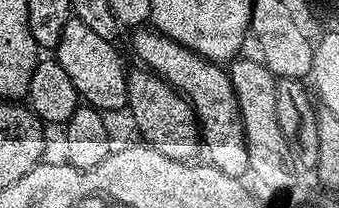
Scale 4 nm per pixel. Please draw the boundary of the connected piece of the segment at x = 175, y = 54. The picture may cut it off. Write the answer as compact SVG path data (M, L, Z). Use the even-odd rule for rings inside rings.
M139 28L132 34L135 35L131 38L131 50L143 61L140 63L165 79L191 102L201 127L202 145L203 142L207 145L206 161L225 172L225 176L242 179L249 171L249 148L230 73L220 63L201 57L154 28Z

